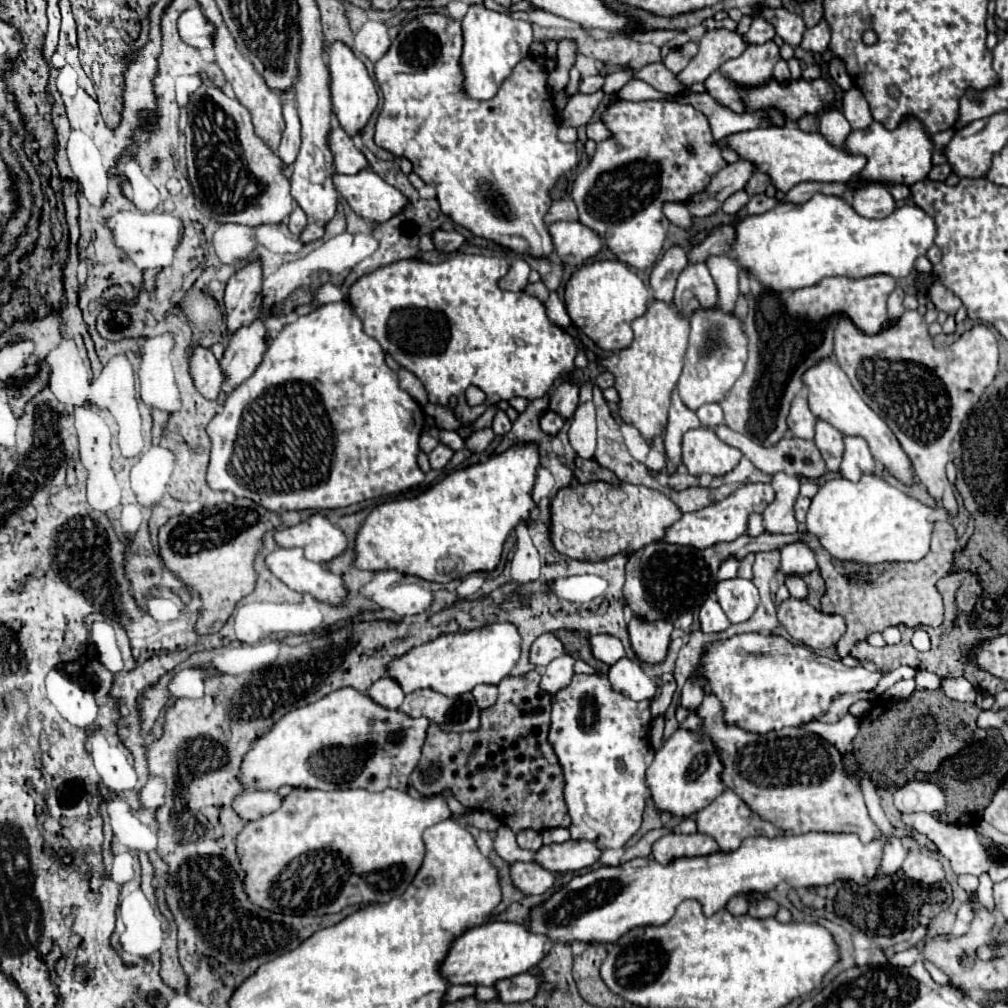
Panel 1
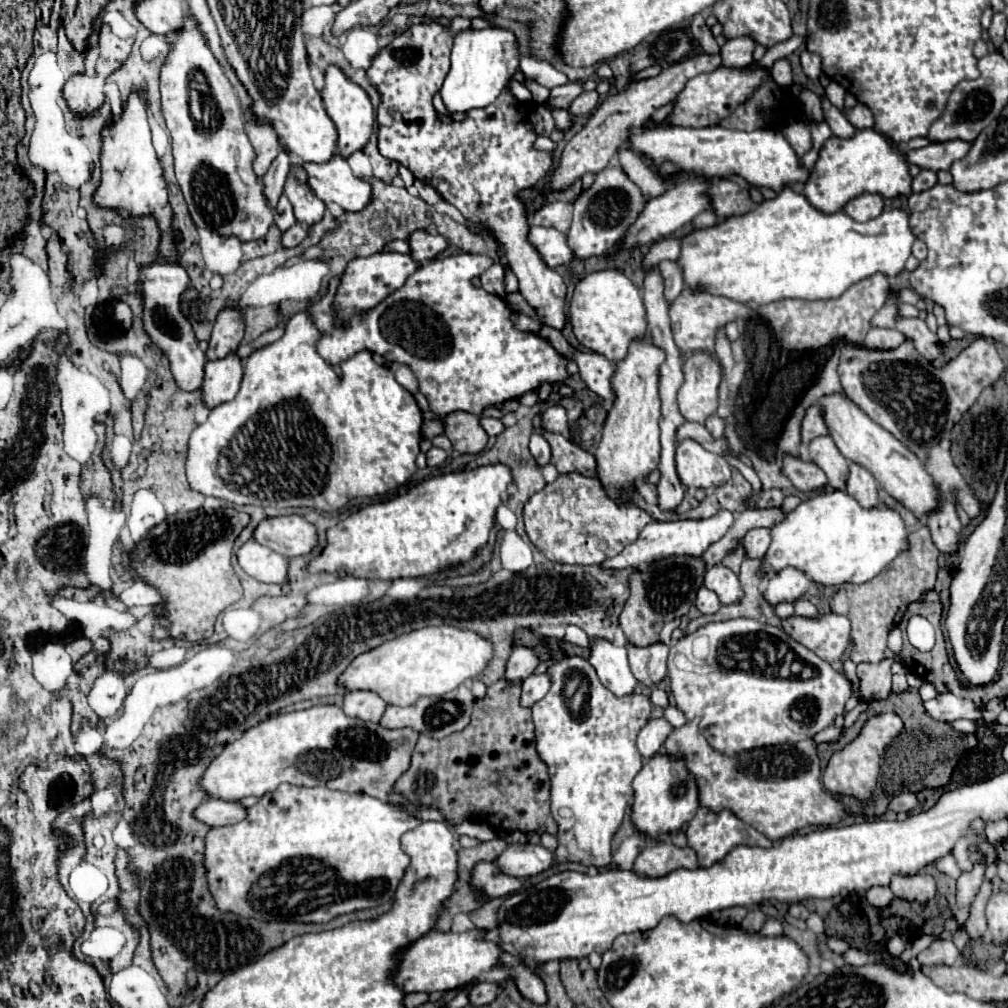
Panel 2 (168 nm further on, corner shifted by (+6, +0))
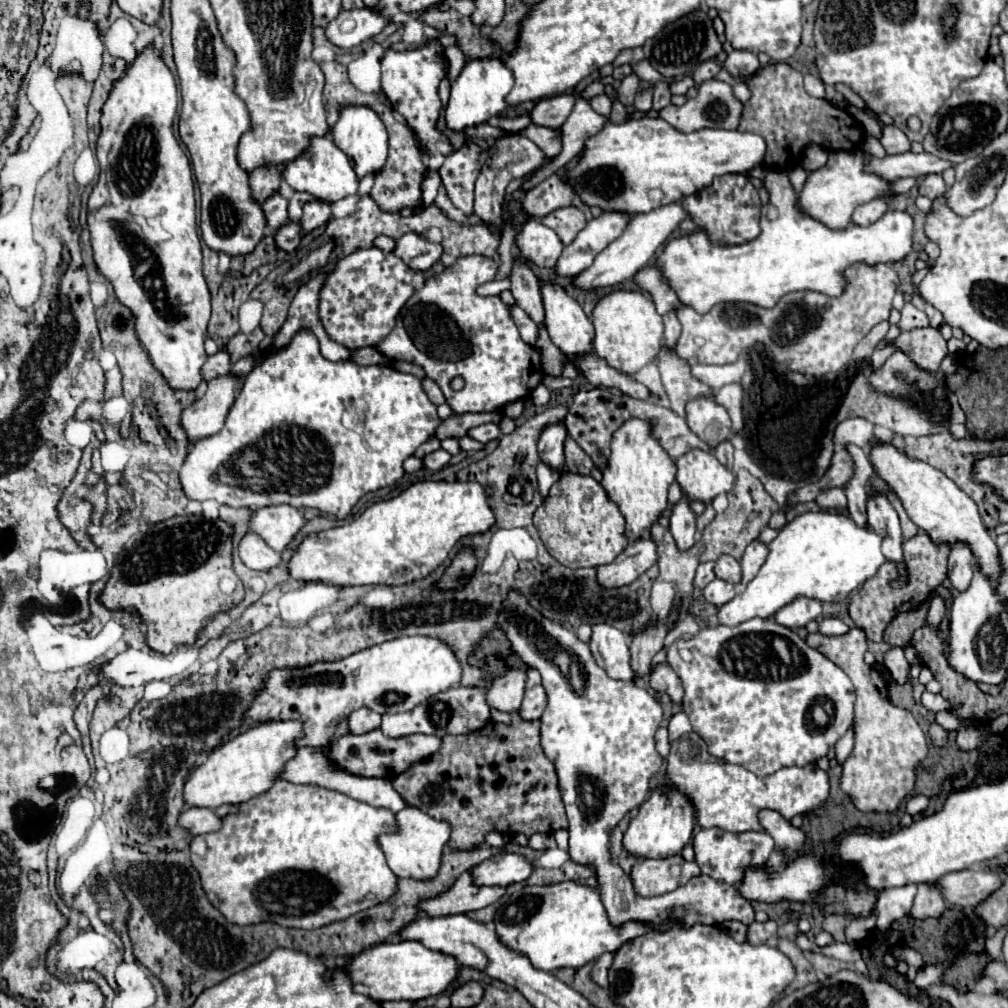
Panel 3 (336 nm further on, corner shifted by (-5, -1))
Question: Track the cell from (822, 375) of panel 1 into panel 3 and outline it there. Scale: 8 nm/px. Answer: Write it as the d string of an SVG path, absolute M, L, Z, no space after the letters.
M892 442L872 444L868 458L874 466L874 474L896 492L896 496L904 504L904 510L908 512L908 516L912 518L912 522L918 528L928 532L934 542L948 542L948 544L952 544L956 540L966 542L974 554L974 560L982 566L982 572L992 582L998 580L998 576L1000 576L998 548L996 548L992 536L988 534L988 528L984 526L974 500L968 494L964 494L940 470L896 450L896 446Z

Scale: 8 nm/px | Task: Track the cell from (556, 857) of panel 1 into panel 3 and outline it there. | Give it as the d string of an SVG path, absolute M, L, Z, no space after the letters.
M500 852L472 868L474 882L484 886L510 886L528 880L532 872L534 864L526 856L514 852Z

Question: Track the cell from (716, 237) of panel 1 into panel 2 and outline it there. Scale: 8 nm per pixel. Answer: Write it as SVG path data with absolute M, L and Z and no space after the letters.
M675 261L661 263L659 271L665 281L665 301L671 305L675 301L675 297L683 291L683 271Z

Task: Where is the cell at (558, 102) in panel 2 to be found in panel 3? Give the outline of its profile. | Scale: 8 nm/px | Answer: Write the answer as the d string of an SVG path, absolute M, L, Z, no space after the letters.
M560 94L560 96L544 98L530 112L532 122L540 124L540 126L560 128L566 122L566 116L570 116L574 102L576 102L574 94Z

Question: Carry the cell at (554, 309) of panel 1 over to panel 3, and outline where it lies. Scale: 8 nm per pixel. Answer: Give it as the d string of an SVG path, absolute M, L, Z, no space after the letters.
M512 306L510 312L512 312L512 318L514 318L514 322L516 322L518 330L520 330L522 340L524 340L526 344L534 346L534 344L536 344L536 336L538 336L538 326L536 326L536 322L534 322L520 306Z

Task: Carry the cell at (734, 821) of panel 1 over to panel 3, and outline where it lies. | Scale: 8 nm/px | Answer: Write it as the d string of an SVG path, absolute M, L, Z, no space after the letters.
M702 828L694 836L692 846L702 874L712 876L714 880L720 880L726 884L736 884L742 880L742 870L746 866L762 866L768 860L768 856L774 850L774 840L766 832L732 834L732 832L724 832L722 828Z

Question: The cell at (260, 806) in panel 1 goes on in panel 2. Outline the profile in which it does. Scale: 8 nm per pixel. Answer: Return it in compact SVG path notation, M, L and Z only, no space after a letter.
M207 799L193 811L193 815L209 827L221 827L221 825L239 823L241 819L245 819L245 811L247 809L241 807L239 803L227 803L221 799Z

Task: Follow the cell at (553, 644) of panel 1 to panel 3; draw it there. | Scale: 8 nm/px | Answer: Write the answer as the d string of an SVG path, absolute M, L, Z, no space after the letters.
M510 668L502 676L498 676L488 690L488 704L502 710L502 712L516 712L520 710L522 698L526 690L526 670L524 668Z

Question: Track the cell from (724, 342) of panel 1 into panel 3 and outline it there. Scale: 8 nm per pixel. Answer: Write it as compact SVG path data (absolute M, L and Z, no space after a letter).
M698 396L686 404L686 420L694 434L698 434L712 448L730 438L730 416L714 396Z

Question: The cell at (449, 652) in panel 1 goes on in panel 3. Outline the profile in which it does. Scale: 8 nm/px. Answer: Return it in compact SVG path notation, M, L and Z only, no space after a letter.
M404 636L384 644L376 644L362 652L356 652L340 662L314 664L302 670L272 670L266 680L266 690L258 692L254 704L248 710L248 718L252 720L302 720L306 736L298 740L302 746L322 746L334 736L334 728L340 718L350 716L352 710L360 706L368 706L378 714L396 714L408 712L420 706L430 696L438 692L446 692L448 688L460 684L462 666L454 654L454 650L444 644L440 638L430 636Z

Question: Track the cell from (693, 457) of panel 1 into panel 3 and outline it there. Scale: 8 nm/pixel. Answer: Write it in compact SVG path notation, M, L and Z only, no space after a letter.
M690 450L676 458L676 480L690 500L708 502L734 488L736 476L712 452Z

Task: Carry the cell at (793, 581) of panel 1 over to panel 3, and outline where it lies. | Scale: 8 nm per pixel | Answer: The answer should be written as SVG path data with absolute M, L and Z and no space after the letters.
M822 618L818 622L818 630L826 636L834 636L834 634L846 634L848 626L844 622L840 622L838 618Z

